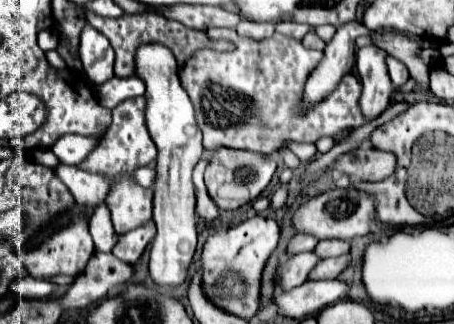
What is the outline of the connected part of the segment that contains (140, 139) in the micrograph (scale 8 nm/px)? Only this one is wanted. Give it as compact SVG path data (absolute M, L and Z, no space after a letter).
M135 97L133 101L123 101L113 109L113 121L101 143L91 151L91 155L79 165L79 169L93 173L107 173L109 177L121 177L129 169L153 163L157 149L149 131L145 129L145 97Z

